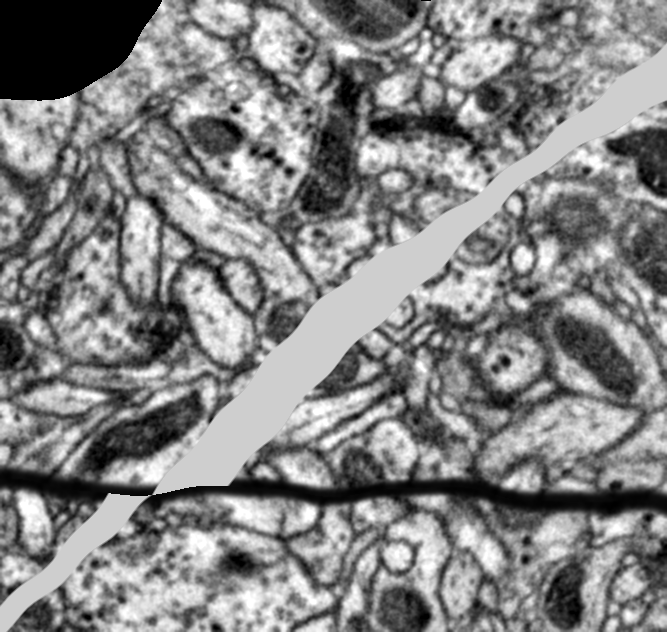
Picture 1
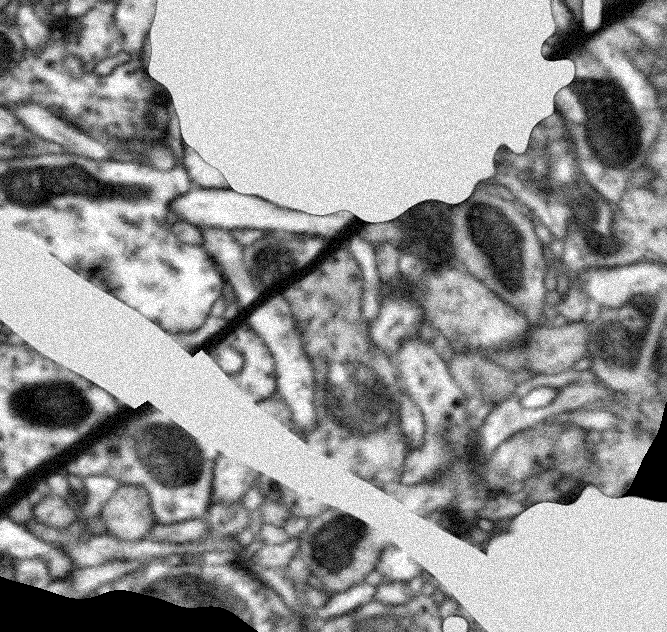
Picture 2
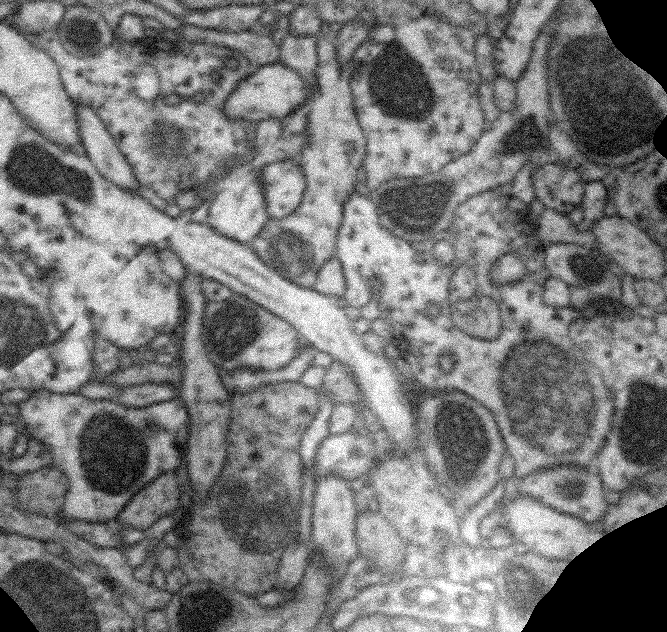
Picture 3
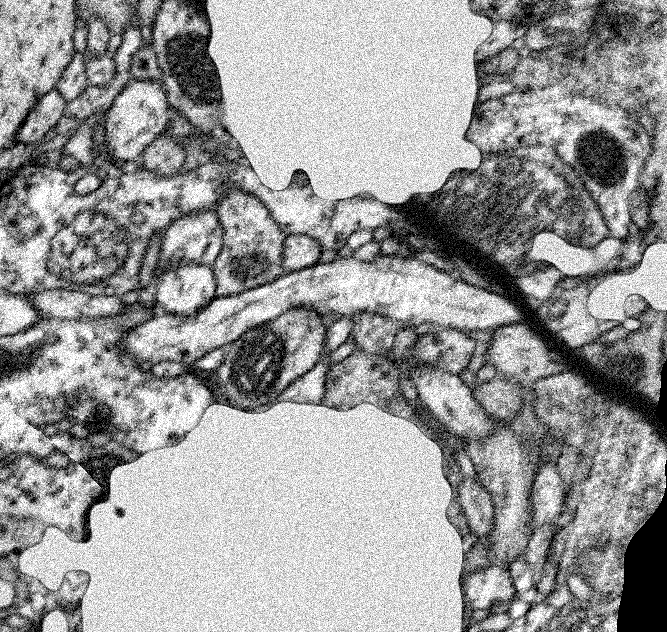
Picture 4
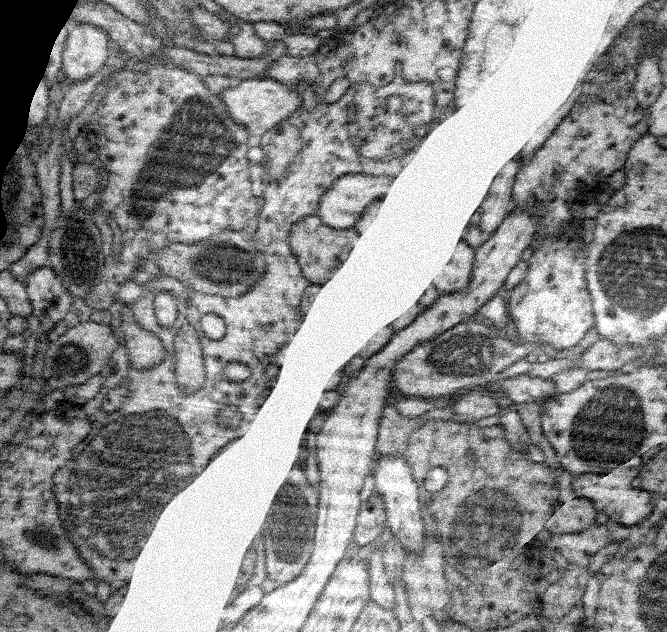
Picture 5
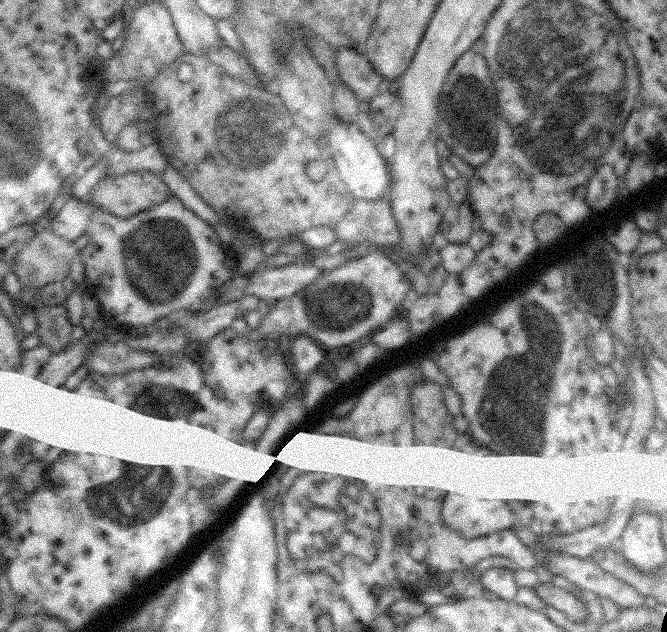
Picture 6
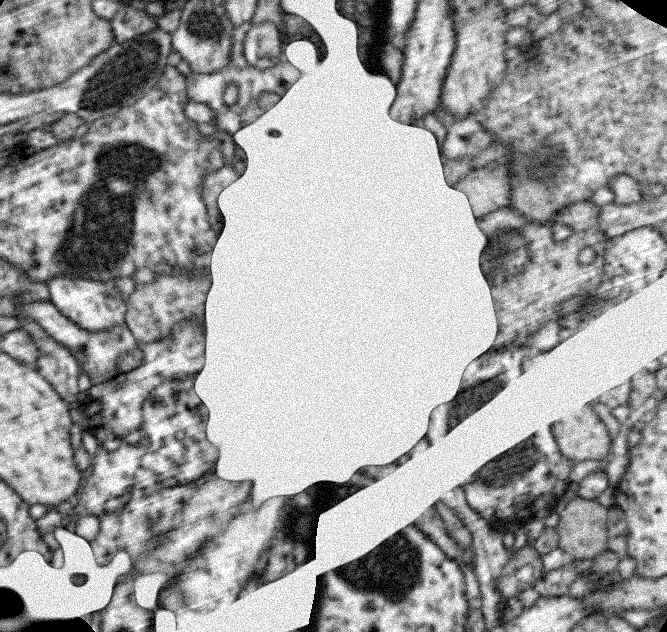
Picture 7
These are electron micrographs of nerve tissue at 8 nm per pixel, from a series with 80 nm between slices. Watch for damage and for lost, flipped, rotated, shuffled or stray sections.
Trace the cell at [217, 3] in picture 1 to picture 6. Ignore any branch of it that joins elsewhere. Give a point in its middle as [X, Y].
[642, 546]

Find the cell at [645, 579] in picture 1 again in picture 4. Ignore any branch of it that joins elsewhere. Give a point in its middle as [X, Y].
[481, 589]

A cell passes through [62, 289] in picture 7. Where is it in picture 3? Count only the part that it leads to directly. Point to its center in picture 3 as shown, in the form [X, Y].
[274, 90]

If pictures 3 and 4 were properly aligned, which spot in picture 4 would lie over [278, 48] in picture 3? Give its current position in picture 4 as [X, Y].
[99, 95]

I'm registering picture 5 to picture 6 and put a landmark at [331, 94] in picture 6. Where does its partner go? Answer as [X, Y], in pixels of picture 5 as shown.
[401, 555]

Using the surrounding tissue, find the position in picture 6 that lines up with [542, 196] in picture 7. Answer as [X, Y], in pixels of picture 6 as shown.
[263, 64]

